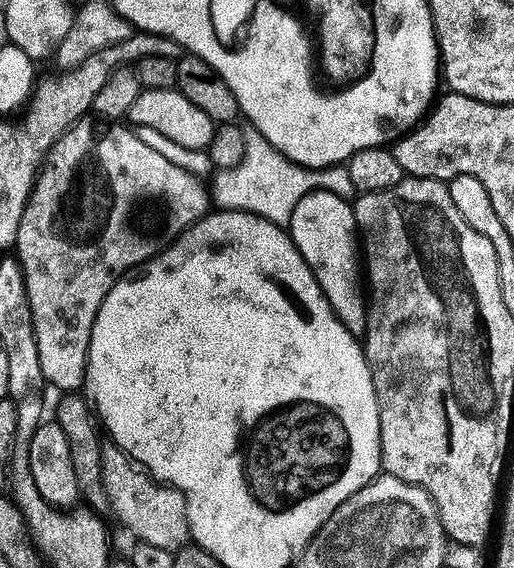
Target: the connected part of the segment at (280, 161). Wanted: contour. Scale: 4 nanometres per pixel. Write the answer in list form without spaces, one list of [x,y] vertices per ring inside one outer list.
[[[249,130],[245,137],[247,154],[243,156],[243,162],[226,172],[218,171],[213,180],[211,200],[220,211],[246,212],[273,224],[288,226],[295,214],[295,206],[299,206],[299,202],[303,202],[303,198],[312,192],[330,192],[347,201],[352,201],[358,195],[348,167],[305,168],[275,150],[275,146],[271,146],[261,132]]]

